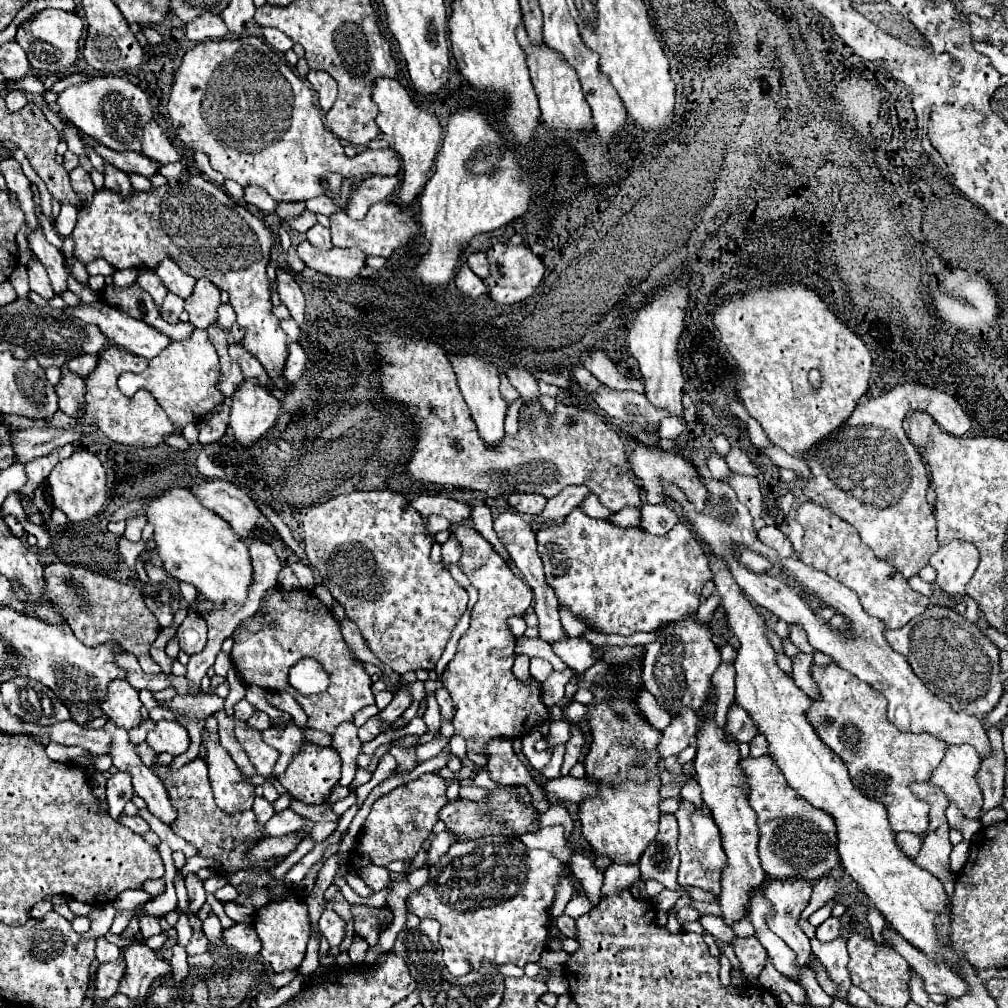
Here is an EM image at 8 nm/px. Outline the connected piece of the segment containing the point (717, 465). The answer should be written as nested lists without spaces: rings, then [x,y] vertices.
[[[712,451],[710,459],[708,459],[708,469],[712,471],[712,477],[714,477],[714,479],[720,479],[720,477],[724,477],[724,473],[730,471],[728,465],[726,465],[726,461],[724,461],[716,451]]]

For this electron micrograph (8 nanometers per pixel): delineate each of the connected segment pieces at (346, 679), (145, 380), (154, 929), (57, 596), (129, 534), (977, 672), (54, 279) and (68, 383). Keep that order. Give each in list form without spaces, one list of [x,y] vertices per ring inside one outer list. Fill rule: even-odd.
[[[276,585],[266,591],[266,597],[260,601],[258,613],[264,617],[260,631],[250,633],[248,629],[238,629],[234,633],[234,647],[230,653],[232,663],[246,685],[254,683],[262,689],[292,693],[308,715],[308,727],[328,733],[334,733],[340,723],[352,721],[356,711],[374,703],[370,675],[366,673],[364,665],[352,655],[348,643],[342,637],[340,623],[312,593],[308,593],[306,589],[286,591]],[[272,621],[276,623],[274,629],[270,627]],[[304,657],[316,659],[330,675],[328,691],[306,697],[288,683],[290,667],[294,667]]]
[[[196,329],[188,341],[174,341],[172,345],[168,345],[168,349],[156,355],[144,373],[122,373],[118,387],[124,395],[132,395],[138,389],[152,391],[170,421],[184,427],[186,423],[198,423],[208,411],[224,401],[224,397],[216,393],[216,381],[220,377],[218,367],[218,355],[210,345],[208,333],[204,329]]]
[[[150,913],[142,915],[142,917],[140,917],[140,933],[142,933],[142,937],[144,937],[144,939],[146,939],[146,937],[152,937],[152,935],[162,933],[160,919],[158,919],[158,917],[154,917],[154,915],[150,915]]]
[[[68,563],[46,565],[44,581],[46,581],[46,597],[52,601],[52,605],[60,615],[64,613],[66,623],[72,627],[72,631],[84,645],[96,647],[108,641],[118,643],[124,651],[130,651],[138,657],[142,671],[146,675],[160,673],[158,663],[154,663],[148,653],[150,645],[160,633],[160,625],[144,605],[138,587],[118,583],[106,575],[92,573],[86,567]]]
[[[136,515],[136,517],[126,519],[126,531],[124,531],[124,537],[130,539],[130,541],[140,541],[140,535],[142,535],[144,525],[146,525],[144,515]]]
[[[966,619],[964,627],[960,627],[962,631],[952,631],[952,635],[922,635],[920,631],[914,633],[914,625],[908,623],[902,629],[886,629],[886,639],[892,649],[906,655],[914,673],[922,677],[922,683],[942,701],[950,703],[952,709],[962,709],[968,715],[986,715],[1004,693],[998,649],[982,635],[976,624]]]
[[[36,229],[30,235],[30,249],[34,251],[34,255],[38,255],[40,263],[46,267],[54,295],[68,291],[68,271],[64,267],[64,255],[44,239],[42,229]]]
[[[62,365],[62,379],[56,385],[56,395],[60,411],[76,417],[76,413],[80,413],[80,405],[84,403],[84,379]]]

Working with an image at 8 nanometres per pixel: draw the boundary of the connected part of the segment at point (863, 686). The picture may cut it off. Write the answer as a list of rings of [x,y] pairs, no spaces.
[[[812,671],[812,677],[818,683],[822,699],[812,703],[806,717],[820,739],[846,763],[856,789],[886,807],[894,833],[926,833],[930,807],[910,791],[910,783],[928,781],[948,745],[936,741],[936,737],[928,737],[928,733],[914,735],[898,731],[884,715],[884,695],[878,695],[868,683],[836,681],[836,671]]]

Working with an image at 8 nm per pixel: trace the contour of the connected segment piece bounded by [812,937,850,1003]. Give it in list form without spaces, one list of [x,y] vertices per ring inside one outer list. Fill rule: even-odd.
[[[838,937],[838,941],[820,943],[818,939],[812,939],[812,953],[820,959],[820,963],[826,967],[830,981],[836,983],[834,999],[840,999],[848,1003],[848,991],[850,991],[850,973],[846,969],[848,965],[848,951],[846,951],[846,939]]]

